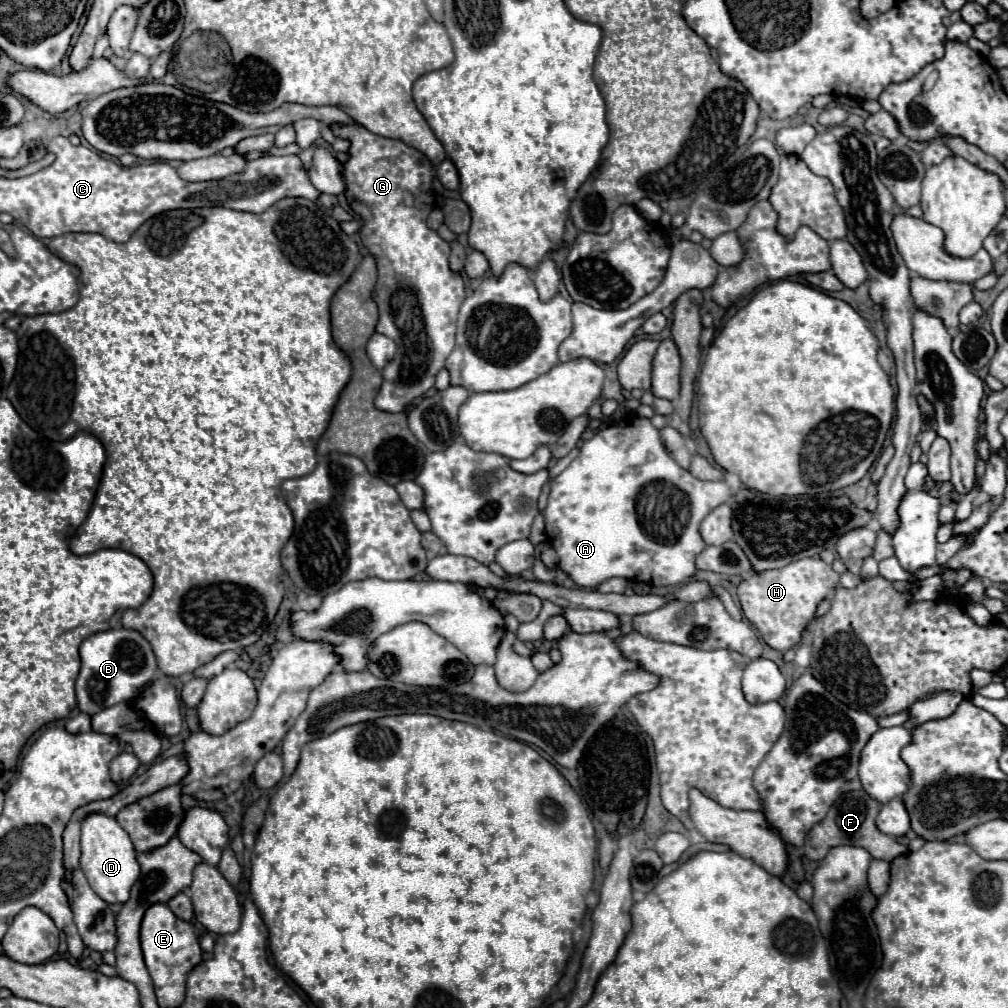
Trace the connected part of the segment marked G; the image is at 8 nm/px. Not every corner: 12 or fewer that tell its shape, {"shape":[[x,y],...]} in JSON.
{"shape":[[332,125],[396,343],[374,407],[400,413],[454,349],[462,275],[426,225],[436,169]]}

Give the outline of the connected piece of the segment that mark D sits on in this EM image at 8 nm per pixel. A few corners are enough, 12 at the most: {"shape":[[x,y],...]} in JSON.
{"shape":[[108,815],[82,821],[80,869],[106,903],[140,875],[128,833]]}

